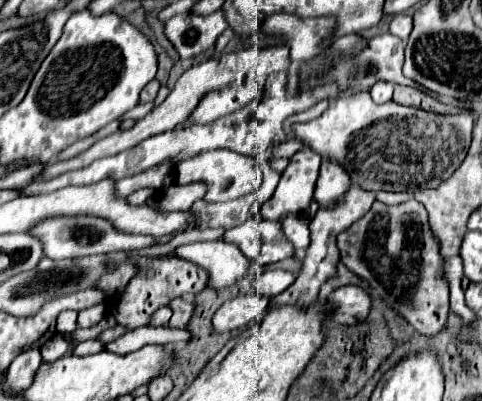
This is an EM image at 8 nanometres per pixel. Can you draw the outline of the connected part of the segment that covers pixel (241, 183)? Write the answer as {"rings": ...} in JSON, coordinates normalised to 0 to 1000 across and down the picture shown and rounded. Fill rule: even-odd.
{"rings":[[[421,379],[421,389],[405,389],[405,399],[384,399],[380,409],[367,409],[363,454],[367,459],[400,459],[400,454],[425,454],[429,479],[421,489],[425,504],[471,504],[479,494],[496,494],[521,479],[521,429],[529,419],[529,399],[517,389],[496,389],[492,379]]]}

